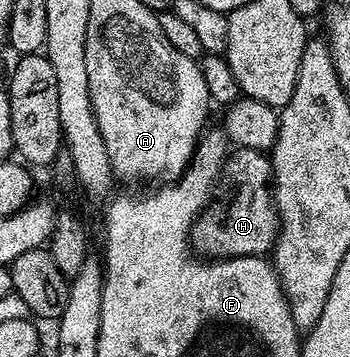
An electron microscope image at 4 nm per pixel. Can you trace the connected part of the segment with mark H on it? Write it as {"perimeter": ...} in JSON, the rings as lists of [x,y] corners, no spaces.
{"perimeter":[[[237,146],[229,149],[223,173],[232,174],[240,187],[225,206],[209,205],[192,221],[190,245],[197,255],[217,257],[260,256],[269,249],[274,238],[274,207],[272,205],[272,164],[263,150]]]}

